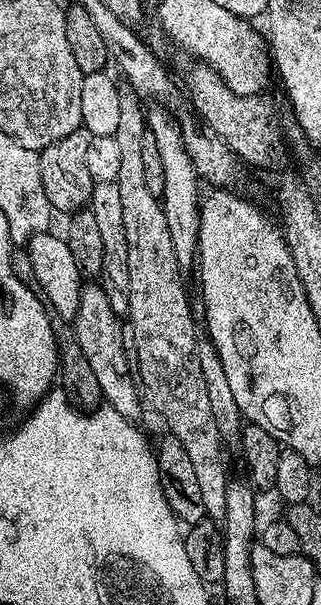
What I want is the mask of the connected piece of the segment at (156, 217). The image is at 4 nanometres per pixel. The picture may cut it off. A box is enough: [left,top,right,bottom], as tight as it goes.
[115,85,231,521]

